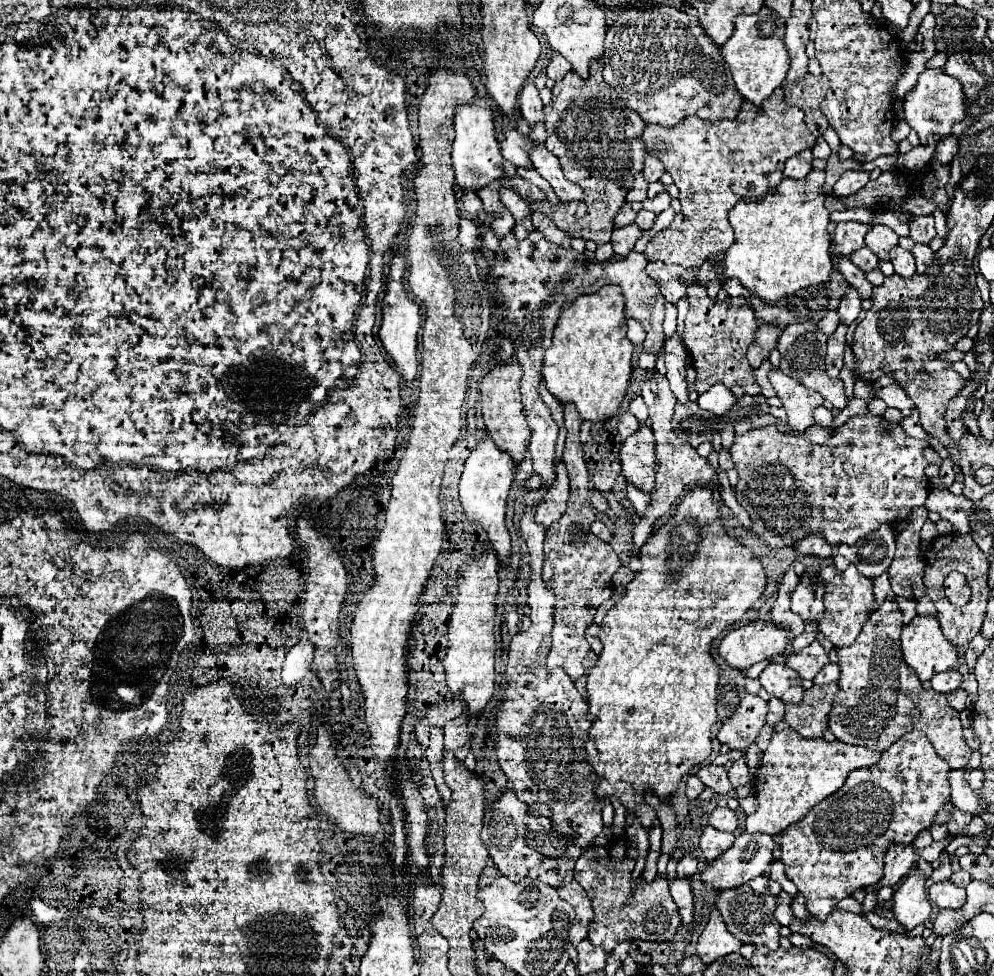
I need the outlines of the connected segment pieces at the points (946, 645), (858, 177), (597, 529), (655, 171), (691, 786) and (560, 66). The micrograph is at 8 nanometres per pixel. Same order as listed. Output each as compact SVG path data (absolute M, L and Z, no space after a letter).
M916 616L904 624L900 642L906 664L922 682L930 680L932 674L952 670L960 660L958 648L944 638L934 616Z
M848 170L842 174L842 178L834 184L834 194L838 198L846 198L856 194L860 188L868 184L868 172L864 170Z
M596 520L594 524L592 524L592 534L596 534L600 540L604 540L604 542L612 542L612 532L610 532L610 528L602 522L602 520Z
M646 154L646 162L644 162L646 182L656 182L656 180L660 180L662 174L664 174L662 162L658 162L658 158L654 158L654 154Z
M690 776L688 782L686 782L686 796L688 796L690 800L694 800L694 798L698 798L698 796L702 794L704 788L706 788L706 786L700 782L698 776Z
M554 56L550 60L550 64L548 64L548 70L546 70L548 78L554 80L554 82L560 80L560 78L564 78L568 72L570 72L570 62L566 58L562 58L562 56Z

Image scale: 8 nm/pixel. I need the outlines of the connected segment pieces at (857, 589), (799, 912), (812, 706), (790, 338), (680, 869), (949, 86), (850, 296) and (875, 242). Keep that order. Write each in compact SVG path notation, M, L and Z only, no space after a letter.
M824 566L818 572L818 580L824 584L824 618L818 624L818 630L834 644L834 648L846 648L856 642L866 618L872 614L870 606L876 604L872 592L872 580L858 574L856 566L848 566L844 572L838 572L834 566Z
M800 894L792 900L790 908L792 908L792 912L794 912L794 916L796 916L798 920L808 920L808 918L810 918L810 916L808 916L808 910L806 910L806 906L804 906L804 898L802 898Z
M814 684L804 692L800 704L785 704L784 720L804 738L822 738L828 730L828 714L832 700L838 692L838 684Z
M800 322L800 324L788 324L780 338L778 338L778 350L780 350L780 370L788 376L792 376L796 382L802 386L820 392L828 402L832 402L834 408L844 408L846 406L846 396L844 396L844 382L842 380L832 380L826 374L824 368L824 354L826 354L826 336L818 330L816 324L812 322Z
M684 856L678 862L678 866L676 866L676 876L682 878L682 880L686 880L686 878L690 878L690 876L696 874L696 866L698 866L698 860L694 856Z
M924 70L920 74L916 86L904 98L904 120L910 124L912 130L916 130L920 144L924 144L924 146L926 146L930 134L934 134L936 138L944 138L944 136L952 134L952 126L964 118L966 118L966 96L964 96L962 84L956 78L950 78L944 70Z
M850 288L850 292L848 292L846 296L842 296L840 306L838 306L840 322L842 322L842 324L846 324L846 326L850 326L850 324L858 318L860 310L862 310L862 300L860 300L858 292L856 292L854 288Z
M876 224L870 228L870 232L866 234L866 246L880 258L880 260L888 260L888 252L892 246L898 244L898 234L894 230L890 230L888 226Z

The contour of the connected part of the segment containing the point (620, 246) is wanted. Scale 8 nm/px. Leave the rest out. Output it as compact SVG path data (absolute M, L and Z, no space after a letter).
M630 224L630 226L624 226L624 228L614 228L614 232L612 232L614 252L618 256L626 256L628 252L634 250L634 244L642 234L644 234L644 230L636 224Z

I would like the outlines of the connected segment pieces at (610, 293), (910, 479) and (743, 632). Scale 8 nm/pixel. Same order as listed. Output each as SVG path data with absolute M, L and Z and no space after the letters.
M604 286L594 294L578 296L576 302L560 314L560 320L554 330L552 346L546 350L546 356L544 356L542 378L546 382L548 392L554 398L558 398L562 404L574 404L582 420L604 422L612 416L618 416L618 412L622 408L622 402L626 398L626 390L630 384L630 374L632 374L632 354L634 354L634 346L626 338L624 296L618 286Z
M872 412L852 416L844 426L836 428L834 434L824 444L812 444L806 438L784 434L784 432L778 430L776 424L770 424L770 426L764 426L764 428L752 428L744 436L736 436L734 444L730 448L730 456L732 456L734 464L736 464L734 468L738 470L738 476L740 476L740 480L736 484L736 498L738 498L738 502L744 506L744 510L752 518L752 532L756 536L760 536L766 542L766 546L772 548L772 550L796 546L796 542L806 538L806 534L810 534L810 530L818 530L818 534L822 534L822 538L826 538L826 542L830 542L834 546L836 544L852 546L858 538L878 530L878 526L882 526L882 524L890 524L892 526L896 520L906 520L914 506L922 506L926 502L926 496L930 492L930 484L928 484L928 478L924 474L924 468L928 466L928 460L924 458L924 450L926 448L930 448L930 444L926 440L916 440L916 438L906 436L906 432L902 430L902 426L898 422L890 422L884 416L874 416Z
M752 622L726 634L718 646L718 654L728 666L746 670L760 660L784 654L788 648L788 632L772 622Z

